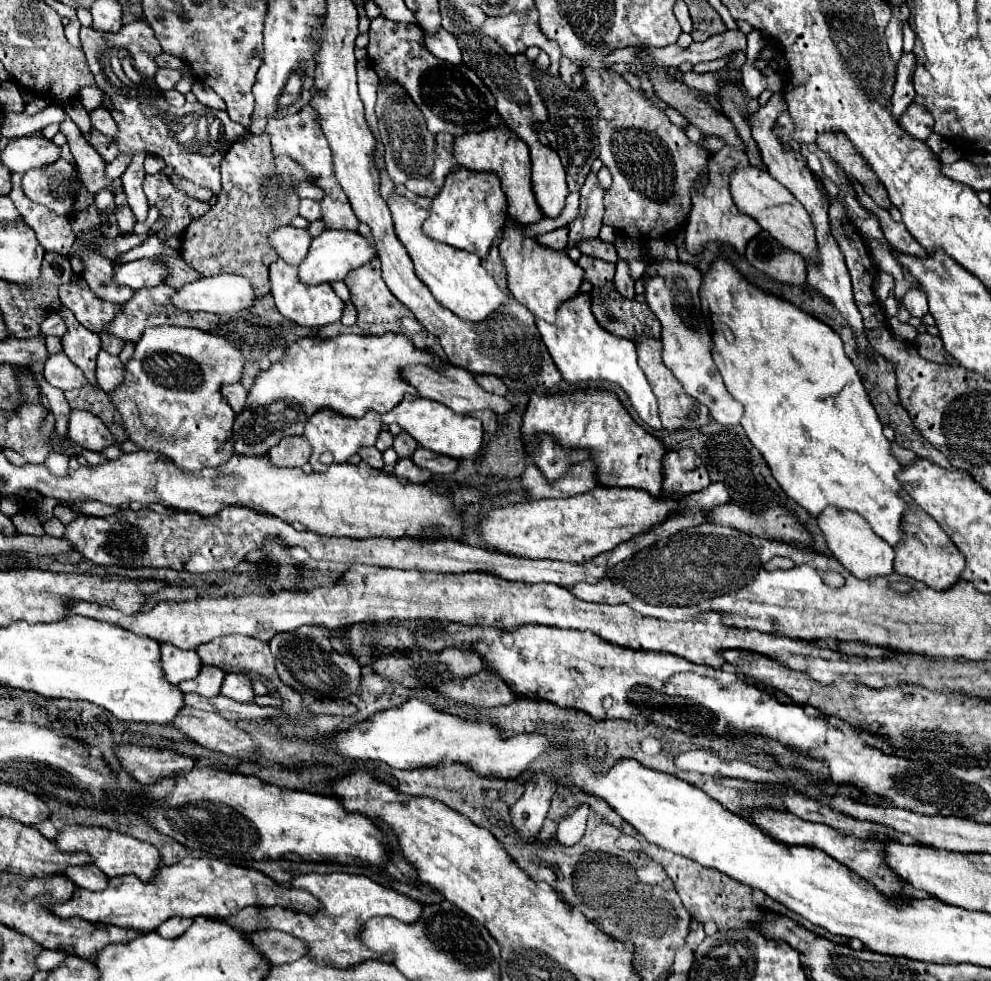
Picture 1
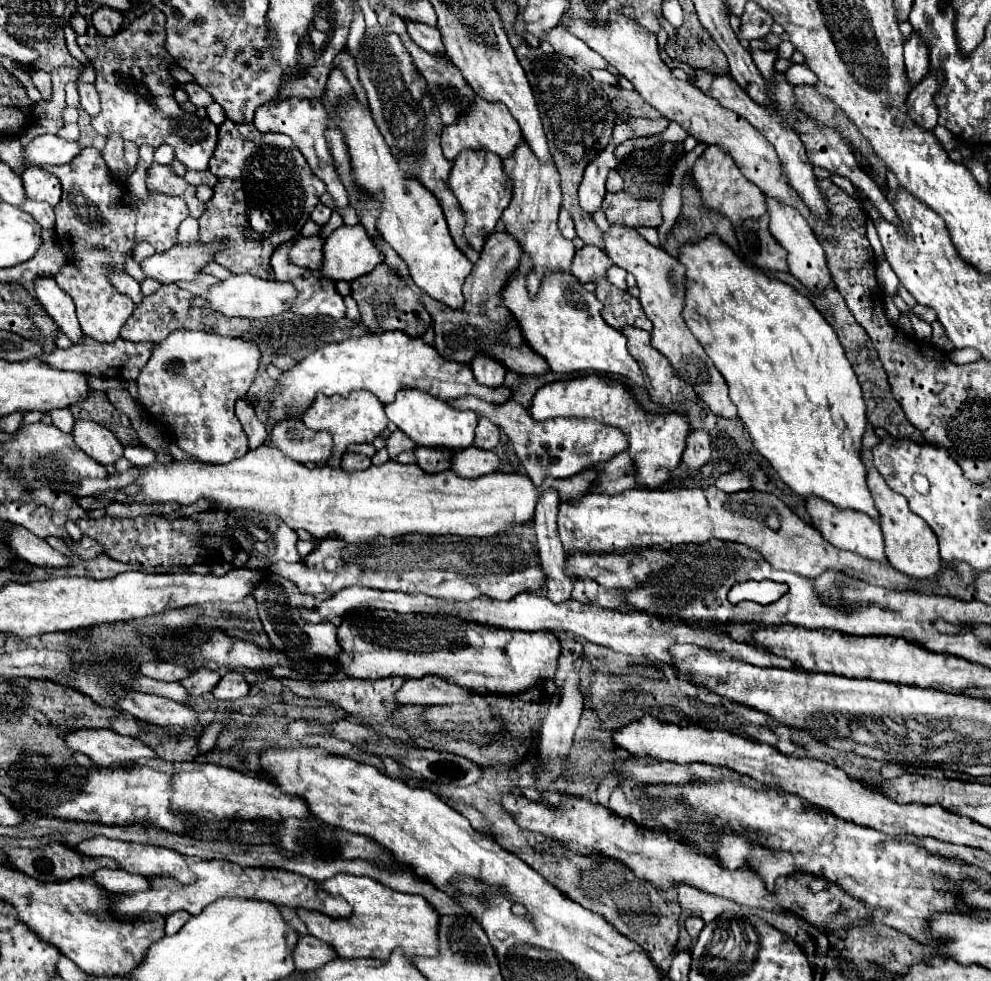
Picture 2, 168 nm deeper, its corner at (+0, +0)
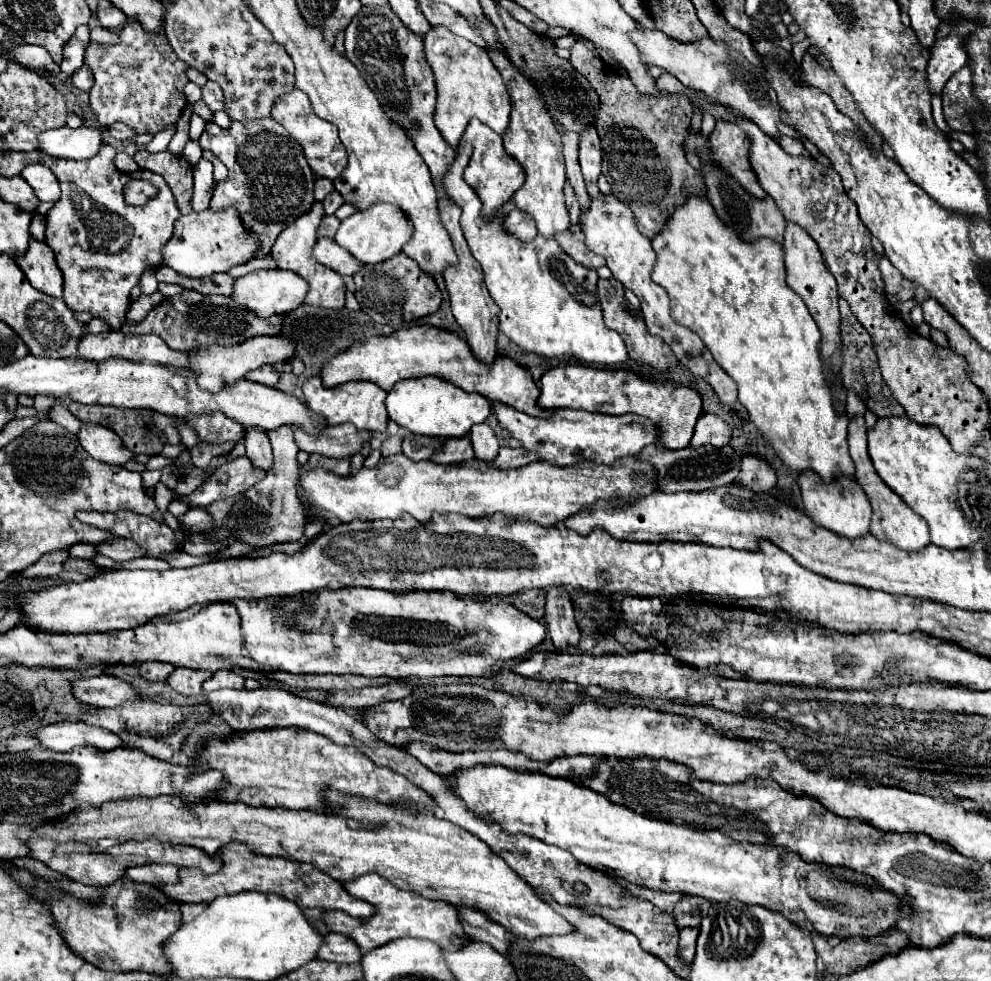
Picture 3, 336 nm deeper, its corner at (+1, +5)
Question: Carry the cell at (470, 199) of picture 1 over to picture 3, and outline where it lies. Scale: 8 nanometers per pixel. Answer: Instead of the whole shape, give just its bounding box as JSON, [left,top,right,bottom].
[462,119,524,215]

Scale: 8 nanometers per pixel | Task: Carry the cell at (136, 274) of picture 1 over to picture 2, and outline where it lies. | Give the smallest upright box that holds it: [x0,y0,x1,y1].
[141,242,215,284]

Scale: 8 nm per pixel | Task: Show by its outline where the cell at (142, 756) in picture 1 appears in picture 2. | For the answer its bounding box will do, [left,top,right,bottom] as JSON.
[67,730,157,766]

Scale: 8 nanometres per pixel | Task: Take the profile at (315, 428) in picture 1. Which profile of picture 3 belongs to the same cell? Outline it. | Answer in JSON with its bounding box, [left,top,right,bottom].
[304,375,388,431]

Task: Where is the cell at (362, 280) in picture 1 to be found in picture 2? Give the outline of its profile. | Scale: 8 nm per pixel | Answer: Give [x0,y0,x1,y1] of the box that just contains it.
[351,264,431,338]

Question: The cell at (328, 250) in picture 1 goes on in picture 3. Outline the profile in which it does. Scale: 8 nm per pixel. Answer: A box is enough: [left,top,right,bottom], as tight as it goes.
[334,203,412,265]

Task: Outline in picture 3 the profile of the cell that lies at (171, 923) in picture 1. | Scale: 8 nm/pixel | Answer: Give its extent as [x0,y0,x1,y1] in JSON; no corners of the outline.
[180,903,204,923]

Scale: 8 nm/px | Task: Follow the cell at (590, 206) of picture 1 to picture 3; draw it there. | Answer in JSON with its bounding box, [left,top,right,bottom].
[580,127,602,181]

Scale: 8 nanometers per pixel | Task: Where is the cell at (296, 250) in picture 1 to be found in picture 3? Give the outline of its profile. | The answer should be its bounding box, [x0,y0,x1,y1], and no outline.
[314,237,364,275]

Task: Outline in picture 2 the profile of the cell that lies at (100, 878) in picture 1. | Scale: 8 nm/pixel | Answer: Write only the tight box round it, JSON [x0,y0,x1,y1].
[91,868,149,894]

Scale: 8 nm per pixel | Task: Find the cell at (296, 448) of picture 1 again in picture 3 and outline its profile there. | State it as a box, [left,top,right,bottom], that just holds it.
[294,425,372,459]

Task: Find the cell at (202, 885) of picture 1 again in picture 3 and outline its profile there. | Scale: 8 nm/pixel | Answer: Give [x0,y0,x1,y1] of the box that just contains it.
[160,843,374,917]

